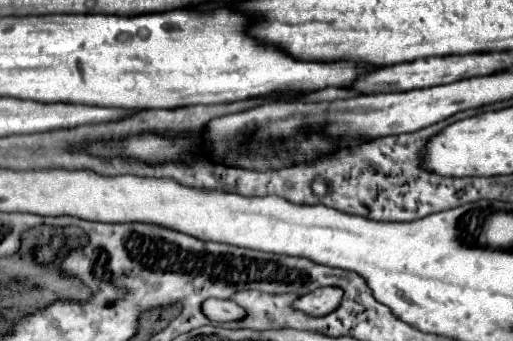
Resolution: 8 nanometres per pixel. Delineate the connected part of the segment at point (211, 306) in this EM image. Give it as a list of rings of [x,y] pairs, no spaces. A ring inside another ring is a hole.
[[[217,298],[205,300],[201,310],[213,322],[231,322],[231,320],[239,320],[239,318],[245,316],[243,308],[237,306],[235,302],[231,302],[231,300],[217,300]]]

